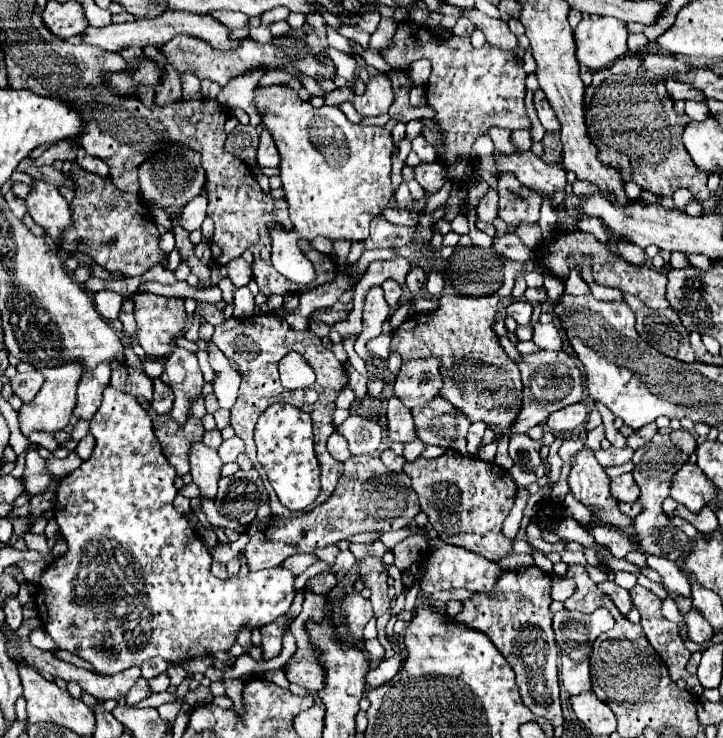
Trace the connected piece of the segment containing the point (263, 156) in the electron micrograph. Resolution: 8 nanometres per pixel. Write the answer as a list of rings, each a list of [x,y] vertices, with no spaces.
[[[269,130],[261,132],[259,150],[257,150],[257,164],[269,166],[269,168],[279,168],[279,150],[277,150],[275,140],[271,138]]]

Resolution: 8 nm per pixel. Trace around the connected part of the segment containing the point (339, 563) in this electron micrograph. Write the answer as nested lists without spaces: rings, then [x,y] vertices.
[[[348,549],[340,551],[336,557],[335,563],[326,572],[332,573],[338,571],[339,569],[349,570],[352,568],[355,562],[356,558]]]

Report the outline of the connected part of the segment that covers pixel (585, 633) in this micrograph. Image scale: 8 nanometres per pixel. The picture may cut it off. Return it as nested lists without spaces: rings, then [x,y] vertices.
[[[599,608],[593,614],[581,614],[581,612],[569,612],[561,610],[555,612],[553,616],[553,630],[555,630],[555,640],[559,646],[559,660],[561,660],[561,670],[563,670],[563,686],[569,694],[581,694],[591,690],[591,676],[589,676],[589,656],[591,656],[591,646],[595,638],[601,632],[607,632],[609,628],[615,626],[615,620],[607,608]]]

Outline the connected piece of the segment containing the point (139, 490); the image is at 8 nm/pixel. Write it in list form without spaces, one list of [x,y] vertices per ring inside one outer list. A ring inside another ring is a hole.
[[[107,386],[103,390],[103,402],[95,414],[95,418],[91,420],[91,434],[95,436],[95,450],[93,450],[91,458],[87,462],[83,462],[71,474],[61,478],[59,486],[57,486],[57,494],[55,494],[55,522],[59,524],[59,530],[61,530],[69,550],[67,550],[67,554],[63,554],[61,558],[55,558],[53,564],[47,566],[47,570],[43,572],[41,582],[39,582],[39,604],[37,604],[39,614],[87,614],[87,618],[75,618],[75,622],[71,622],[71,626],[67,626],[67,634],[63,634],[63,630],[55,630],[55,634],[51,634],[51,638],[55,640],[55,644],[61,650],[77,654],[79,658],[91,662],[97,672],[111,676],[111,674],[131,668],[133,664],[143,664],[145,660],[155,658],[155,656],[161,656],[167,662],[183,662],[193,656],[211,656],[219,650],[227,652],[235,644],[237,634],[243,624],[247,624],[249,628],[263,626],[267,622],[275,622],[275,618],[283,616],[291,608],[293,598],[295,598],[295,592],[293,592],[295,578],[283,566],[251,572],[245,578],[229,578],[229,580],[219,580],[211,574],[209,550],[197,538],[197,532],[195,532],[195,528],[191,528],[189,520],[183,514],[179,514],[173,506],[173,498],[177,496],[177,488],[173,486],[173,480],[175,480],[177,472],[167,462],[167,458],[159,446],[159,440],[153,434],[151,416],[141,408],[137,398],[133,398],[131,394],[129,396],[123,394],[121,390],[115,390],[113,386]],[[89,634],[91,634],[91,644],[85,644],[85,636],[89,636]]]

